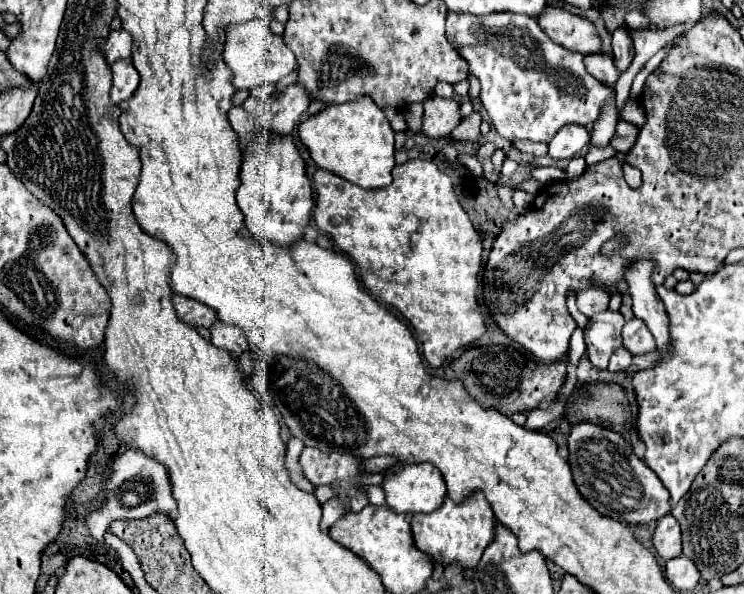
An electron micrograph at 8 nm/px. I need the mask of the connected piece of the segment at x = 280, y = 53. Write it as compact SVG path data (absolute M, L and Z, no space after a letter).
M254 18L244 24L232 26L226 36L222 58L224 58L226 66L232 70L230 82L236 90L252 90L252 88L264 86L264 84L274 86L282 76L288 76L290 72L296 70L294 52L286 46L282 36L278 36L270 30L268 18Z

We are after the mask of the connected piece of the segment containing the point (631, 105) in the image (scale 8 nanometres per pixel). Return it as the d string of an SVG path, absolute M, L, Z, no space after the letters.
M632 98L626 102L626 108L622 112L622 118L628 120L628 122L632 122L632 124L636 124L638 128L642 126L642 122L646 122L646 114L644 114L642 106L638 102L634 102Z

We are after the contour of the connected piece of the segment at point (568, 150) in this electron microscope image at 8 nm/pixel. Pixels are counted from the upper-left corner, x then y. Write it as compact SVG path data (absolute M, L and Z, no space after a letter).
M570 124L568 128L562 128L550 142L550 156L554 160L566 160L574 158L582 152L582 148L590 142L590 134L586 128L580 128L576 124Z

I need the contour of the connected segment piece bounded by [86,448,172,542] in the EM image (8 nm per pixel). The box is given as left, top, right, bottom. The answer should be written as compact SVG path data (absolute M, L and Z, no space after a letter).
M128 448L126 452L114 458L112 474L106 484L106 502L104 506L86 514L86 526L94 540L104 542L104 532L110 528L114 520L144 518L152 512L166 512L166 514L172 512L172 492L170 492L168 472L166 468L162 468L162 464L156 464L156 460L140 454L134 448Z

